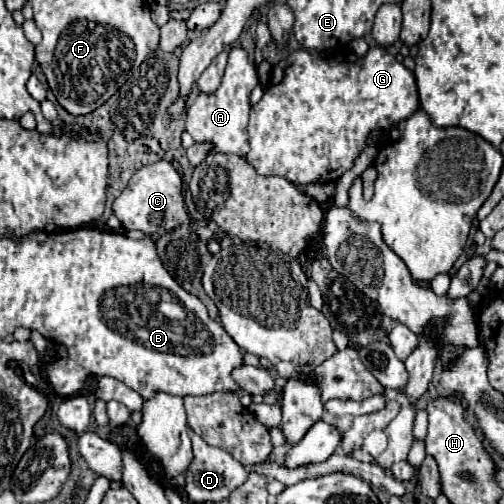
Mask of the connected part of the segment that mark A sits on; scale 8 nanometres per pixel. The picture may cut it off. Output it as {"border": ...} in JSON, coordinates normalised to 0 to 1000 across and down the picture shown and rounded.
{"border":[[[460,93],[452,109],[452,129],[440,153],[437,173],[421,188],[393,188],[385,208],[373,220],[369,236],[369,260],[385,272],[385,280],[421,280],[425,300],[421,304],[464,304],[476,312],[488,312],[496,300],[492,288],[492,224],[496,204],[492,188],[512,169],[512,149],[504,129],[492,121],[492,105],[484,93]]]}

